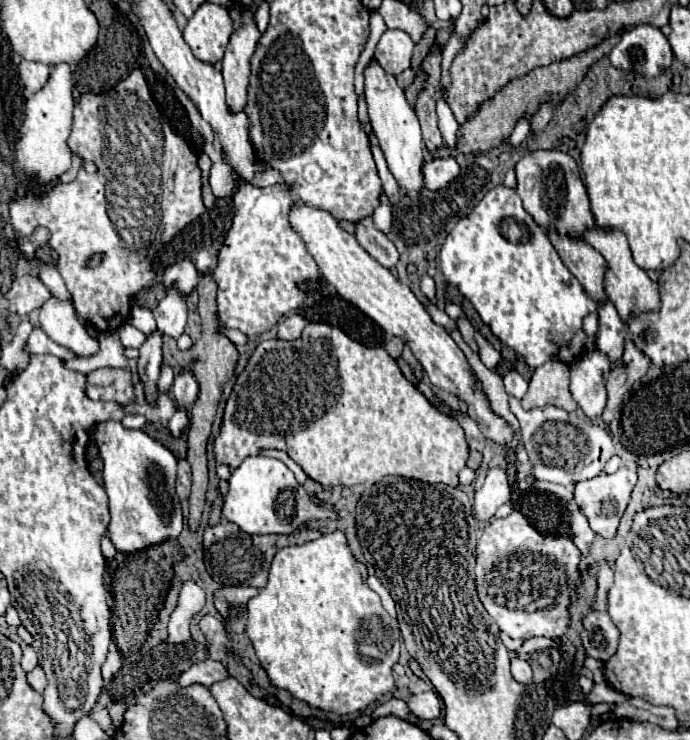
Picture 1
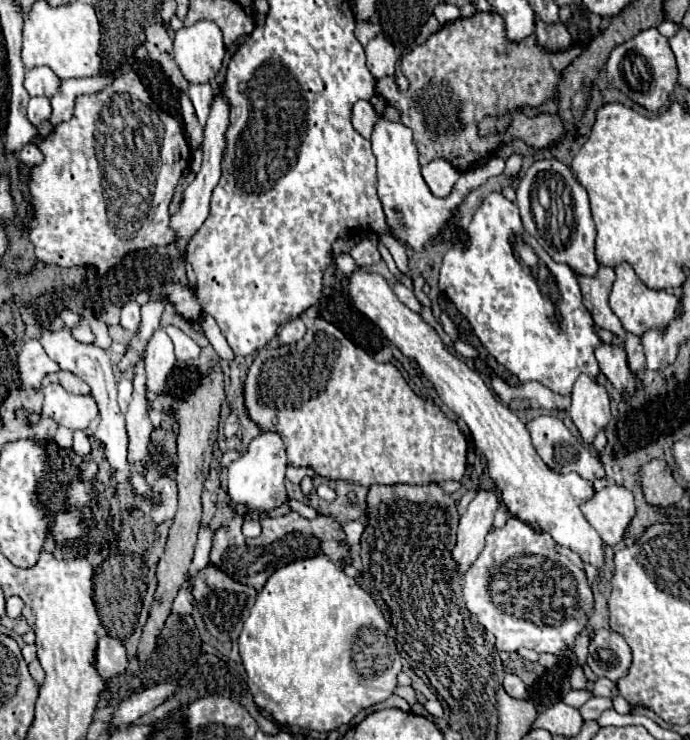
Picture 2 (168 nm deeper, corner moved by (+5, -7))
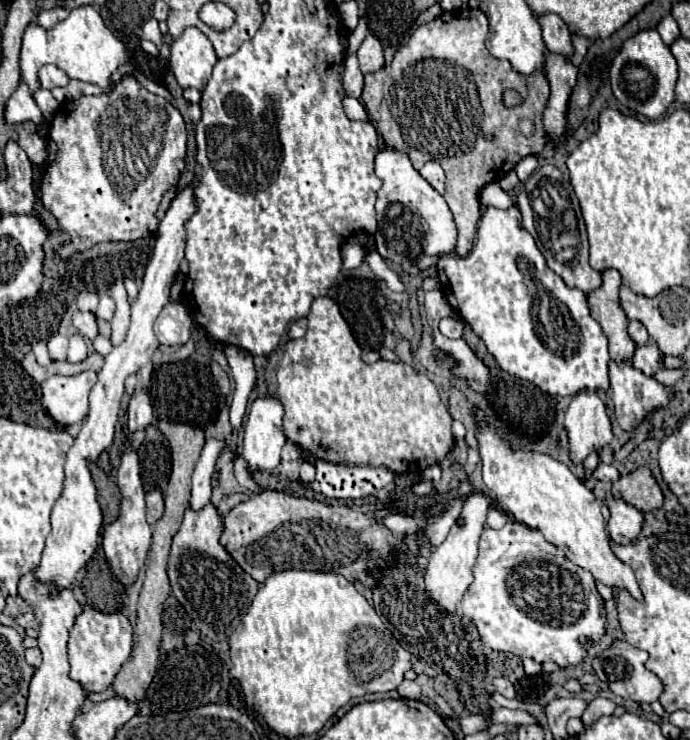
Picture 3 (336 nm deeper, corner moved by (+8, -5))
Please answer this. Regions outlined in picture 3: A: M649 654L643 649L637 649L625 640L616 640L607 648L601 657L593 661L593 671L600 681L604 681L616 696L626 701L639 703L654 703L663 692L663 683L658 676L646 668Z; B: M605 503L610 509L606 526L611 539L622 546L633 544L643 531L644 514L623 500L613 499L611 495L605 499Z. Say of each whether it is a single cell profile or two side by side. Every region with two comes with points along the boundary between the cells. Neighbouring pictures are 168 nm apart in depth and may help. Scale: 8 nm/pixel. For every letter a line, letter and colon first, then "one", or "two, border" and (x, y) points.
A: one
B: one

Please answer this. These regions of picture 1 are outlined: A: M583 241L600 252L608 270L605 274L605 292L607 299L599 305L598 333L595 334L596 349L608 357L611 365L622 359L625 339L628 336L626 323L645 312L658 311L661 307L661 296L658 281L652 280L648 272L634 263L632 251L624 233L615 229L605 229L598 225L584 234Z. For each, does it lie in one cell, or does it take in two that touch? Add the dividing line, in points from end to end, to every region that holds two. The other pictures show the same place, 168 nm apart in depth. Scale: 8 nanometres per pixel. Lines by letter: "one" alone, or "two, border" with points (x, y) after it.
A: two, border (606, 299), (614, 306), (625, 324)

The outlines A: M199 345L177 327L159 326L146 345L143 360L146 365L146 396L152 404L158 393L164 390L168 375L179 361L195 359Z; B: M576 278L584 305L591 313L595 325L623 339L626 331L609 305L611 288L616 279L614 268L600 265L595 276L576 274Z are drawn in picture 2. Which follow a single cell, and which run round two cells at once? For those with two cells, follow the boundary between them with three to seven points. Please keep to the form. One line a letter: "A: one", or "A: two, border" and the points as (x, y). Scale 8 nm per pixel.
A: two, border (165, 328), (164, 330), (172, 343), (175, 357)
B: one

